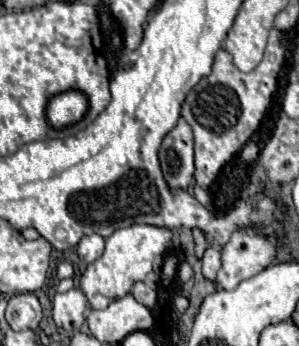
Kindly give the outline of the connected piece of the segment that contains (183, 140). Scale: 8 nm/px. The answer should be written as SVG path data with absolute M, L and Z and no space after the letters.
M180 118L160 146L160 164L172 188L188 188L194 178L194 138L190 124Z

